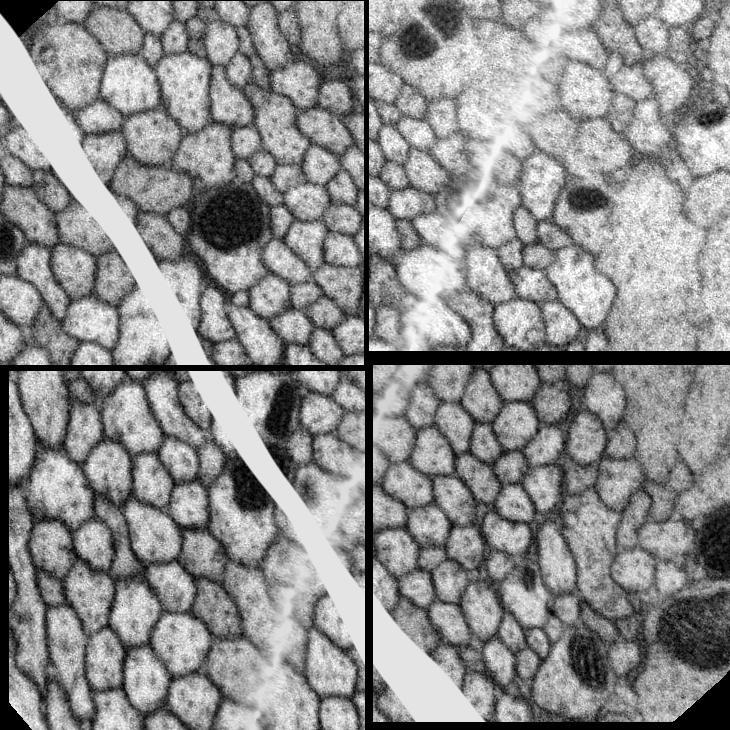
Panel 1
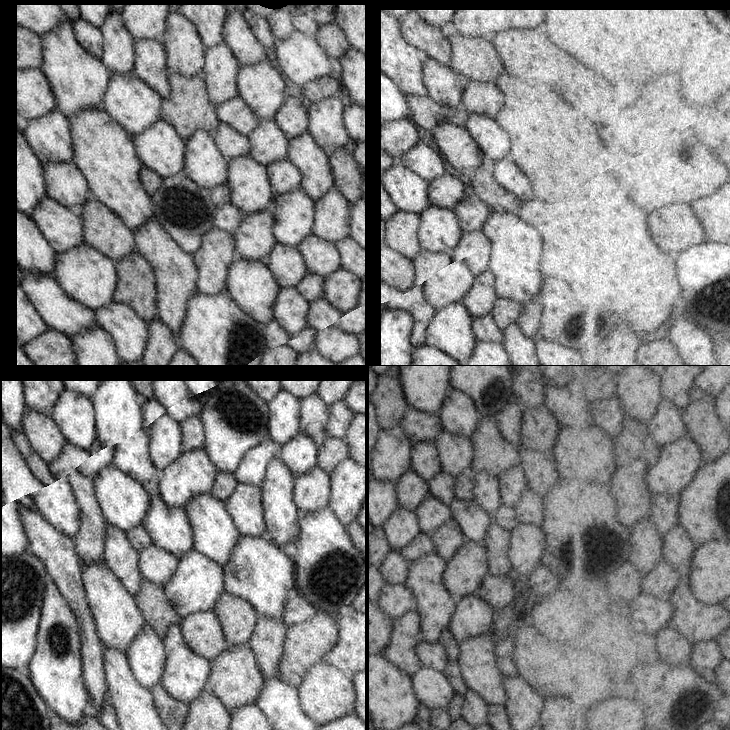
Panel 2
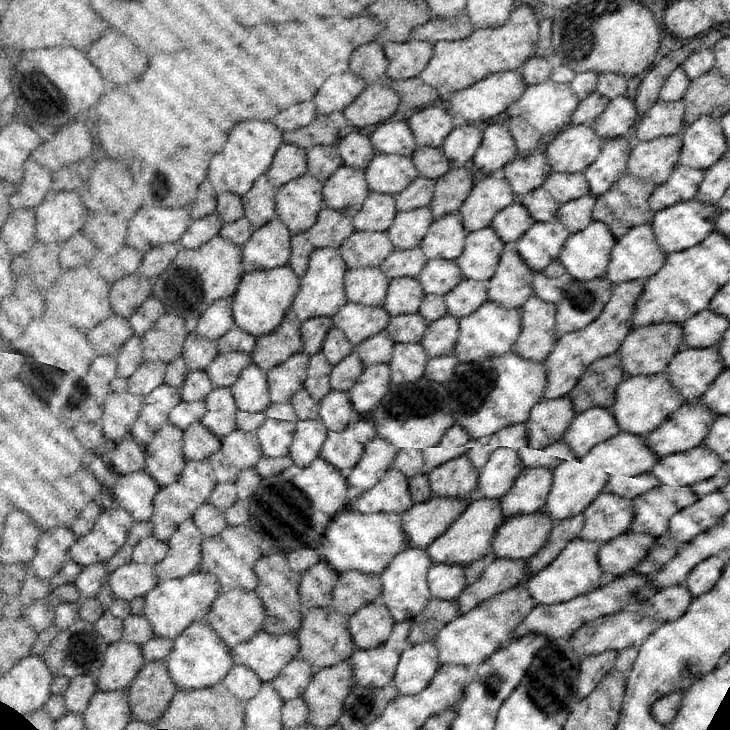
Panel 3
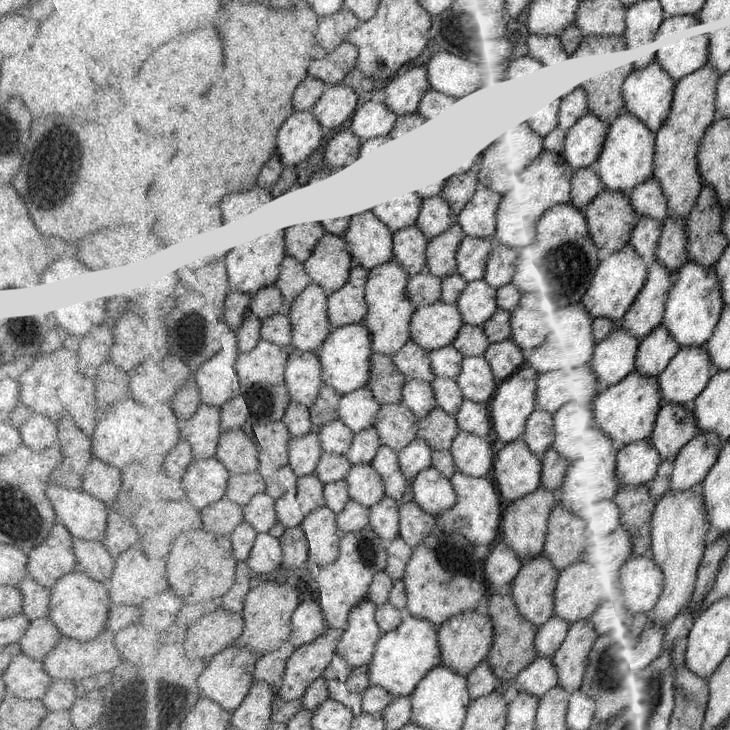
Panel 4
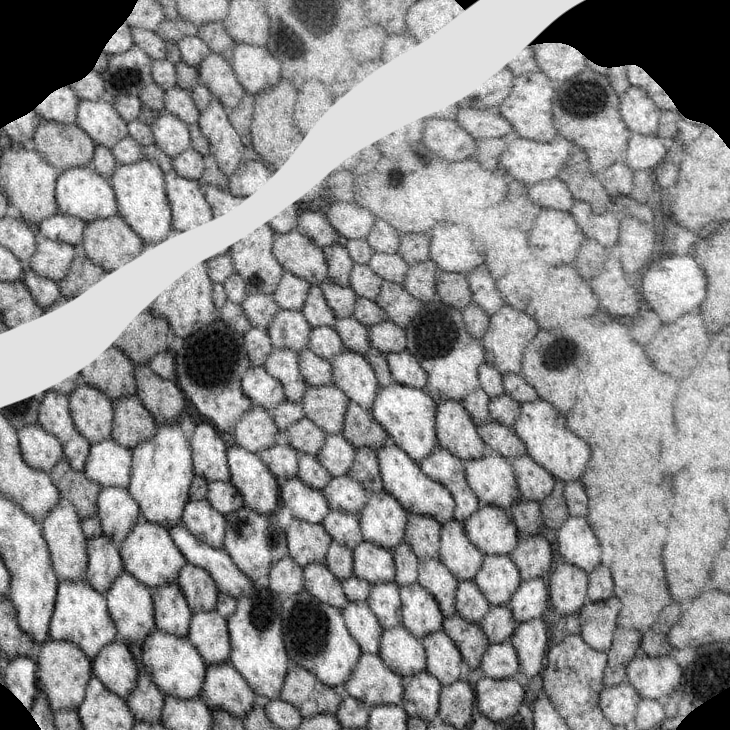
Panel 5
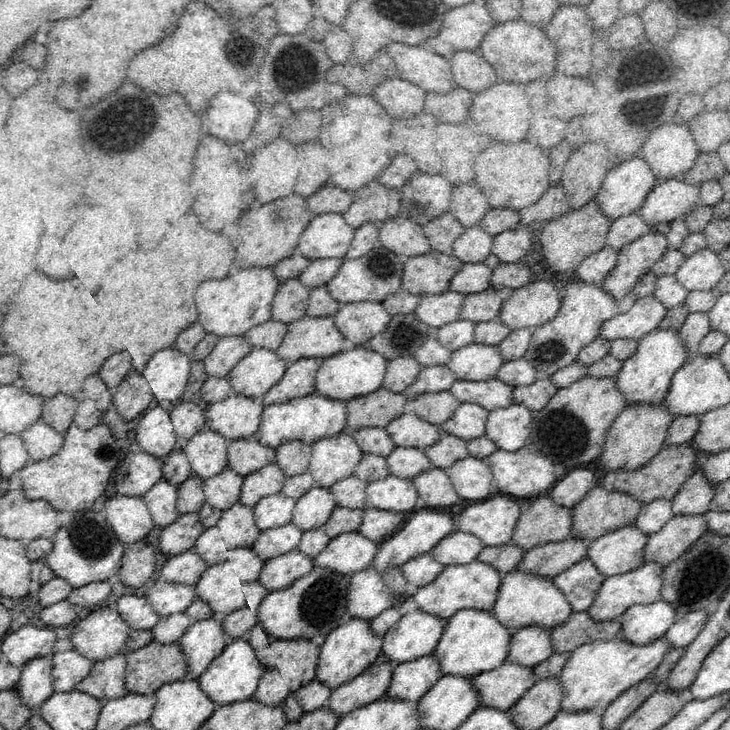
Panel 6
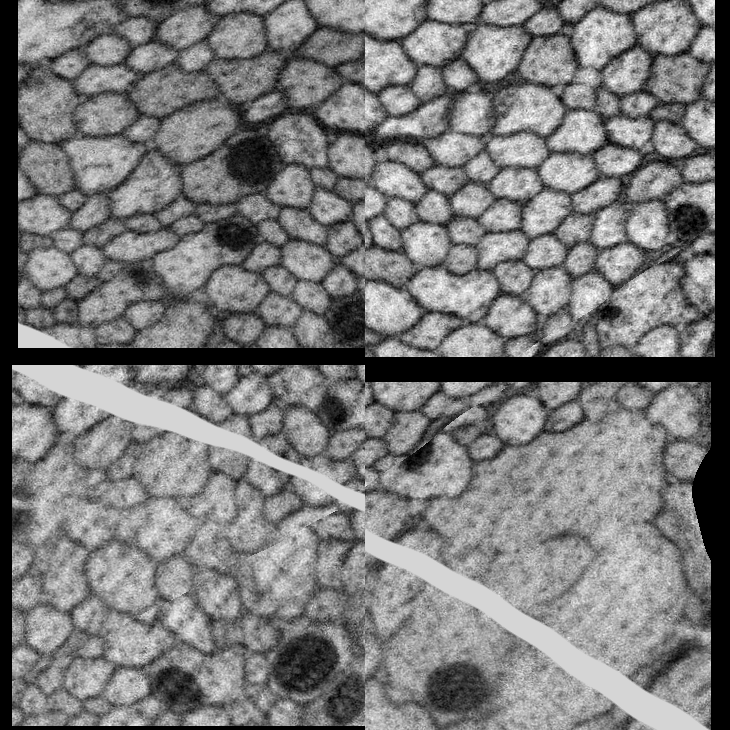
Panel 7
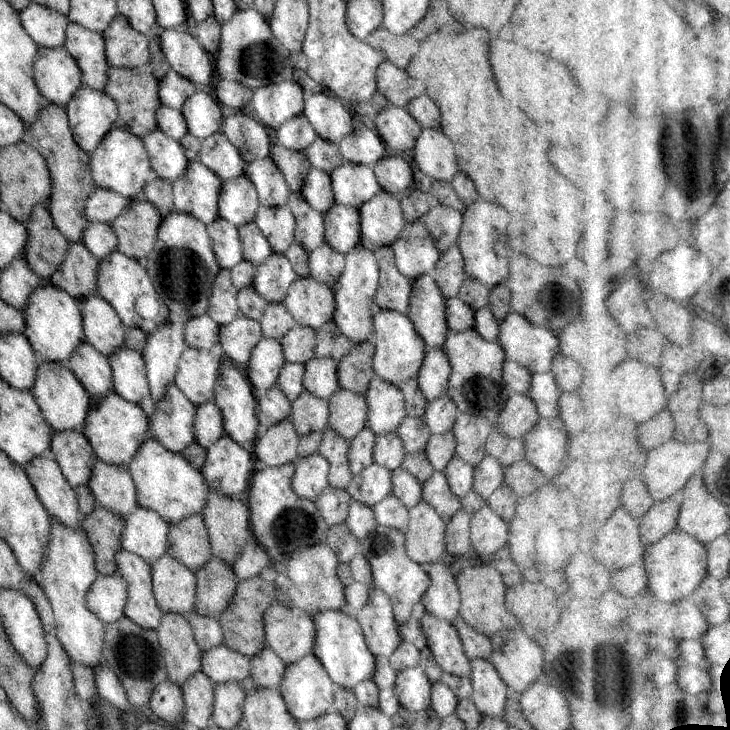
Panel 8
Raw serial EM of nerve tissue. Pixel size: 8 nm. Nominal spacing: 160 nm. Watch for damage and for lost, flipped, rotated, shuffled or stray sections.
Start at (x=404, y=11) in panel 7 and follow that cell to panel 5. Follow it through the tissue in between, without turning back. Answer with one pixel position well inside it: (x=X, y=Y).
(x=148, y=555)

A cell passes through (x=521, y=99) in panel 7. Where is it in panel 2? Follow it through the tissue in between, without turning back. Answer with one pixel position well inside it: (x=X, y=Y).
(x=248, y=284)

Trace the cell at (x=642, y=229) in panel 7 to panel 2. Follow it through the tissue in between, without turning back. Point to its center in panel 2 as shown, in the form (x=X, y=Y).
(x=324, y=126)

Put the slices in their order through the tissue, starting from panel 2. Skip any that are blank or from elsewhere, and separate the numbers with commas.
2, 3, 1, 5, 8, 4, 6, 7

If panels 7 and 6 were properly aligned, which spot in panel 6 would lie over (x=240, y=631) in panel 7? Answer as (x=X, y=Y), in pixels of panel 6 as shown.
(x=370, y=79)

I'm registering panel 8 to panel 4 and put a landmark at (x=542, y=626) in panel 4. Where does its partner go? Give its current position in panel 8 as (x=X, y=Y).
(x=193, y=603)

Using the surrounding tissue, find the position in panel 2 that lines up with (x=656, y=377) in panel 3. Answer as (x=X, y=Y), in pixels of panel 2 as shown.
(x=74, y=238)

